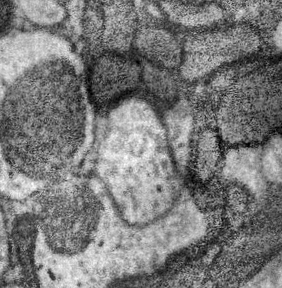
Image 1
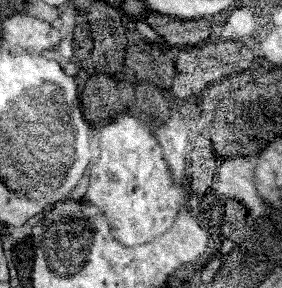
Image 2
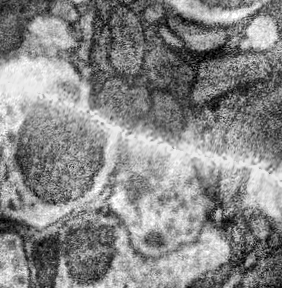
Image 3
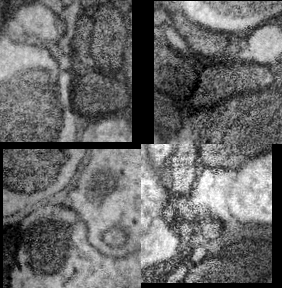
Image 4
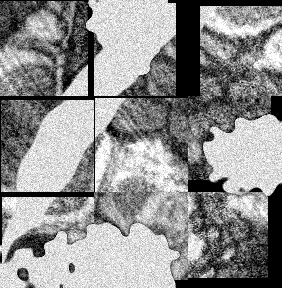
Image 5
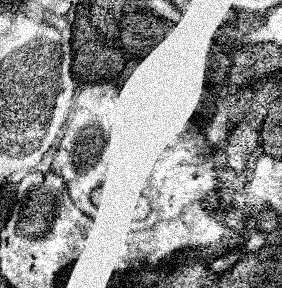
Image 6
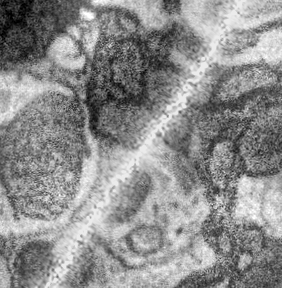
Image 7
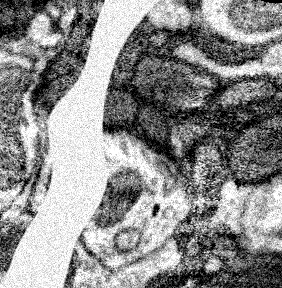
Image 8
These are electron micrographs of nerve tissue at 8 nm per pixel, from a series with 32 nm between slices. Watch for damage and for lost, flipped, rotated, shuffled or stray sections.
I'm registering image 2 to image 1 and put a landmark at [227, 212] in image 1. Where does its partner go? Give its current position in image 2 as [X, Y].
[224, 227]

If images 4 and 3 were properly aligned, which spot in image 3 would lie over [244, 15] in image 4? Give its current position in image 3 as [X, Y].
[237, 7]

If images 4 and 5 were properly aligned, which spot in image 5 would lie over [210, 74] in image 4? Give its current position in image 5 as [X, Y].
[232, 88]

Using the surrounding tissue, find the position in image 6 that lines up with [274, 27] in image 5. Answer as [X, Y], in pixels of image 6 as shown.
[281, 2]

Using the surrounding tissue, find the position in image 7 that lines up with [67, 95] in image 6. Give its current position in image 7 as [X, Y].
[95, 154]

